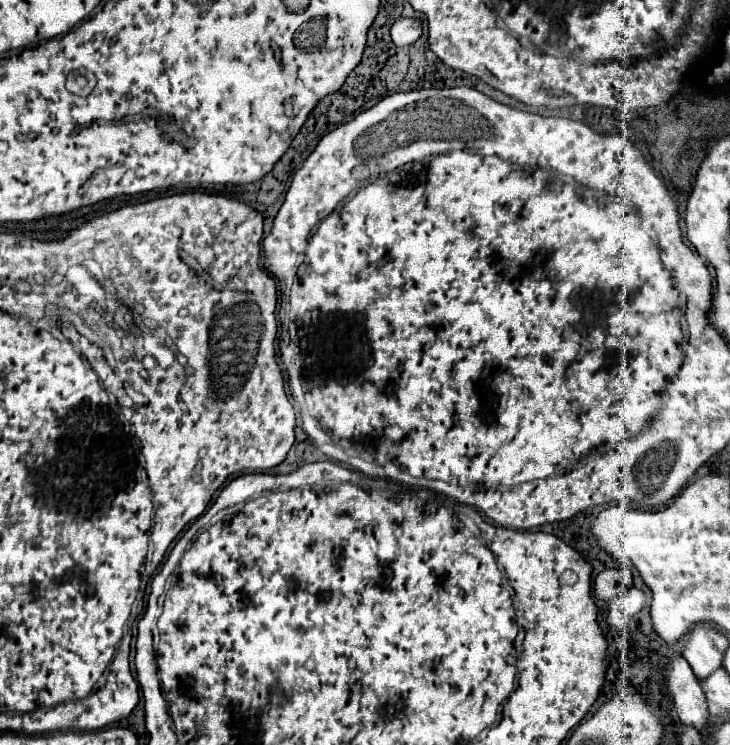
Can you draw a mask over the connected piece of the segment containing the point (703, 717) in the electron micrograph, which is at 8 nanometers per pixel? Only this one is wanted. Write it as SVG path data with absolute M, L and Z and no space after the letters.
M680 655L668 667L668 687L674 699L676 713L684 725L702 729L708 721L706 697L688 661Z

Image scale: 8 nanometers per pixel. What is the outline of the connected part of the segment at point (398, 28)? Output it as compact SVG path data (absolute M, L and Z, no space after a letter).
M400 17L400 19L394 21L390 33L392 33L394 45L408 47L408 45L412 45L422 35L422 23L420 23L420 19Z

